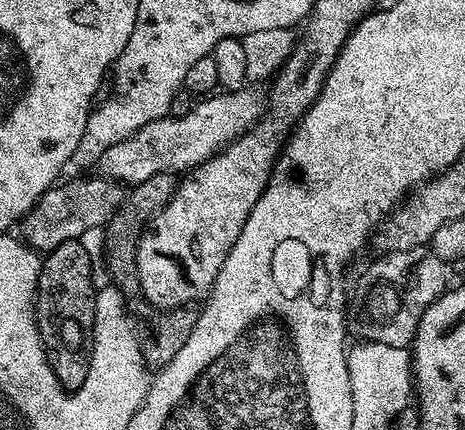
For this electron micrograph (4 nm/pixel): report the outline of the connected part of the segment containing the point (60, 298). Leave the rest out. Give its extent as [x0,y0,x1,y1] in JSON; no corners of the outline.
[34,240,96,391]

